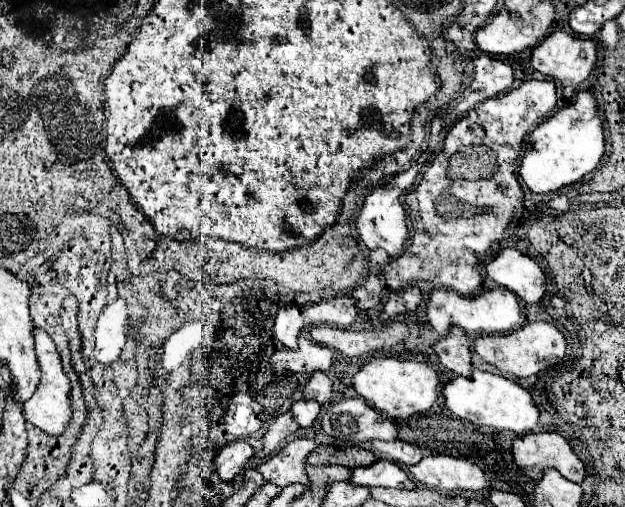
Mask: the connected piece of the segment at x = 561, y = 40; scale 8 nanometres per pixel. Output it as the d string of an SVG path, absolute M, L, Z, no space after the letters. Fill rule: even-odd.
M562 30L552 32L542 44L538 44L532 50L530 64L532 64L534 70L538 70L544 76L548 76L554 82L558 82L560 88L562 88L562 96L566 100L570 100L574 96L576 88L590 76L592 68L596 66L596 40L592 40L592 38L578 38L578 36L562 32Z

